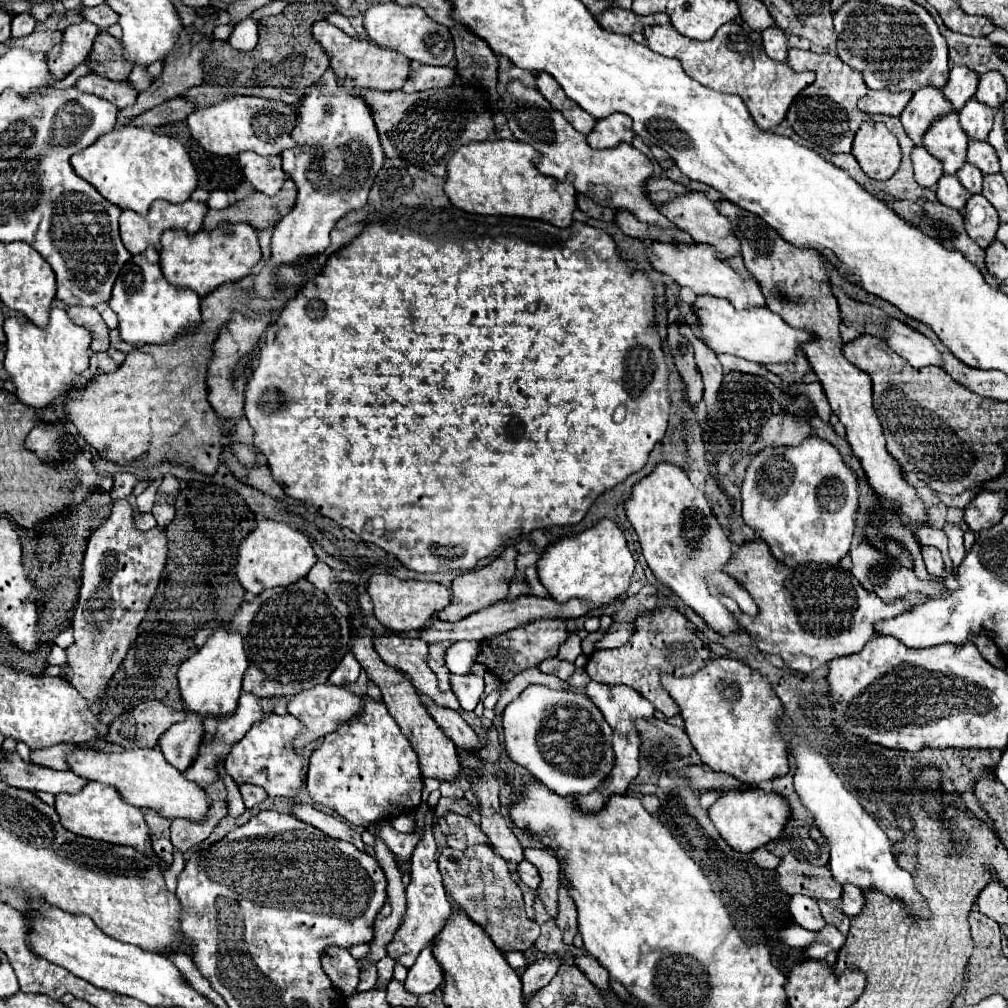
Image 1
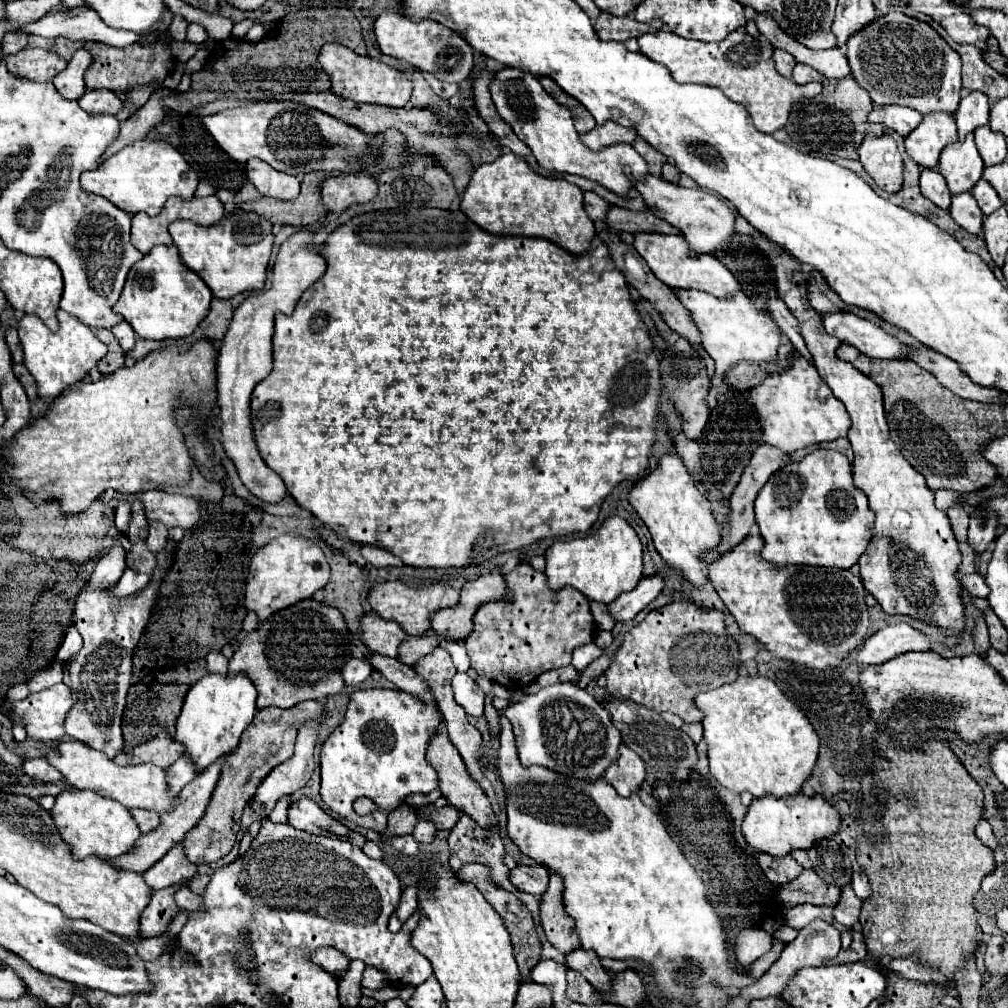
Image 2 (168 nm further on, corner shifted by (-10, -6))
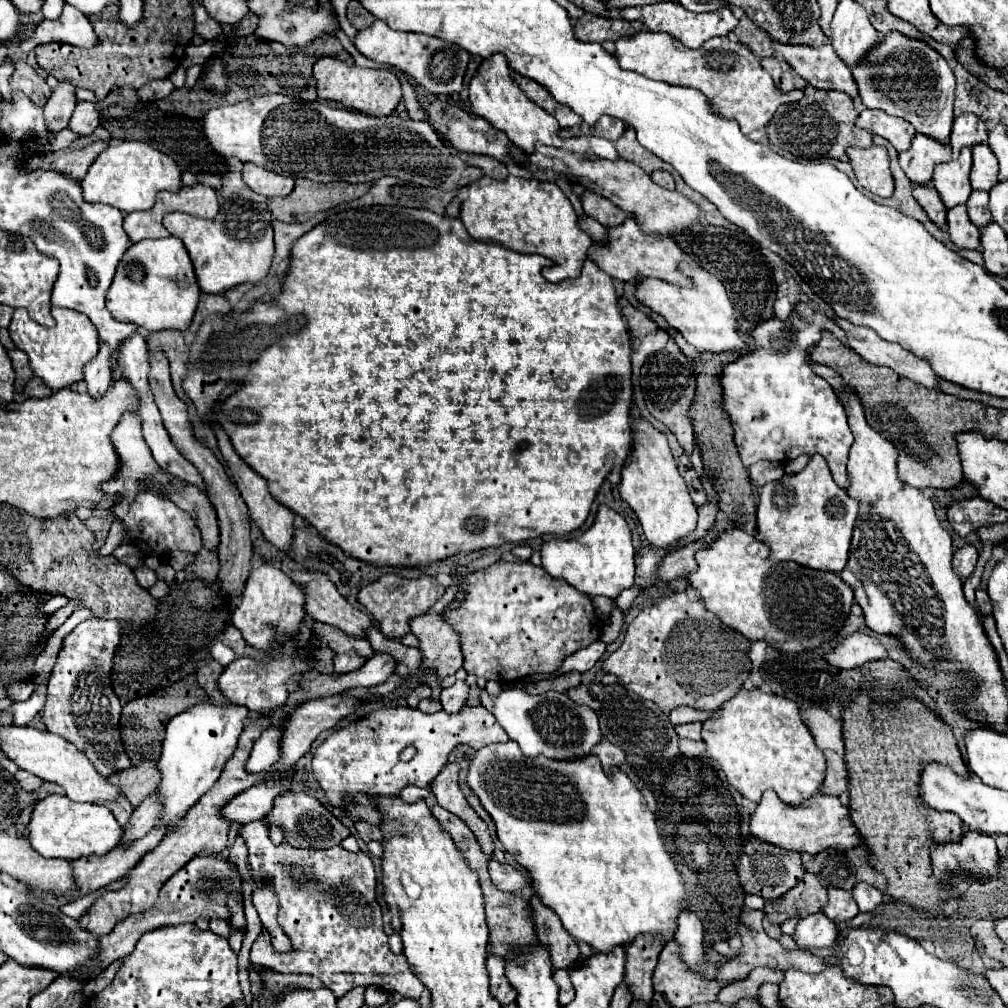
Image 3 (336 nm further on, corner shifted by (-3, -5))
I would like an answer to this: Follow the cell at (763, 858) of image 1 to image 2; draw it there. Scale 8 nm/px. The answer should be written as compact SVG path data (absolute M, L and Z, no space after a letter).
M761 855L759 865L761 865L765 877L771 883L779 883L779 885L785 885L785 883L793 881L803 871L803 867L797 865L797 861L791 855L785 855L785 857Z

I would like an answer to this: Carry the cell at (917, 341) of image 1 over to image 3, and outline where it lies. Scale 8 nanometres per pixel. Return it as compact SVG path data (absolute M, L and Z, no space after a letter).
M798 302L786 320L772 316L770 320L758 322L754 330L750 330L750 338L754 340L754 344L750 346L750 352L726 364L722 370L722 376L720 376L722 406L732 424L734 444L738 446L740 458L746 468L760 460L774 460L774 462L786 464L798 458L800 454L808 454L808 456L822 454L832 470L836 484L842 488L848 488L850 478L846 472L846 462L848 462L848 450L852 446L852 432L846 422L846 412L838 402L832 386L824 378L816 375L808 364L808 348L820 340L822 330L830 330L836 338L846 342L846 334L830 318L826 318L824 314L816 314L804 302Z

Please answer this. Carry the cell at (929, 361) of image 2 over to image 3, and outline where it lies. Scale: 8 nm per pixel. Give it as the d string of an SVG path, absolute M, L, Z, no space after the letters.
M834 318L834 322L846 332L848 346L856 354L860 354L862 360L876 364L876 366L888 366L904 378L910 378L926 388L936 388L938 376L934 374L934 370L922 360L918 360L912 352L906 352L900 344L886 342L874 330L854 326L848 320Z

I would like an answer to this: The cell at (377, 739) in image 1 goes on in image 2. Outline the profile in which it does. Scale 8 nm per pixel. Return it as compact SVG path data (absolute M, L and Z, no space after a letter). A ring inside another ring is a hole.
M363 689L355 691L351 695L345 721L331 733L331 737L321 747L321 799L323 803L337 815L341 815L347 821L357 823L359 827L373 829L377 833L385 831L387 827L387 813L397 809L407 795L413 793L431 793L437 789L437 775L435 769L425 761L425 747L429 741L429 735L437 731L441 725L441 715L433 705L421 705L413 695L405 691L393 691L393 689ZM369 797L373 799L379 809L369 815L357 815L353 809L355 799Z

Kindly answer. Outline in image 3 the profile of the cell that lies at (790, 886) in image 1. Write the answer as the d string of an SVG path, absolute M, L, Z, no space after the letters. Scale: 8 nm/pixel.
M806 874L804 880L776 900L766 900L764 912L772 924L782 924L788 918L806 918L820 912L826 906L826 888L814 874Z

